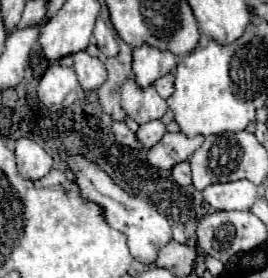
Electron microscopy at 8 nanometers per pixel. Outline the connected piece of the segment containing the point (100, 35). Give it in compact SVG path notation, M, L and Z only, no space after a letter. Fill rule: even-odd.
M100 18L96 20L96 26L94 26L94 38L96 38L98 50L100 50L104 56L112 58L112 56L118 54L118 42L116 42L116 38L114 38L114 30L112 30L110 26L106 26Z

